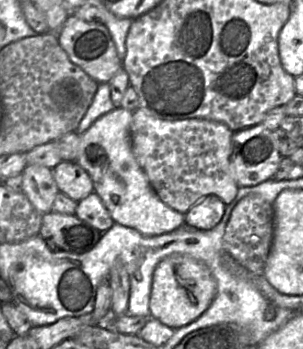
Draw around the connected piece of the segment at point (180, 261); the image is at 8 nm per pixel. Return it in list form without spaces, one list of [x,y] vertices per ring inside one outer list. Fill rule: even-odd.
[[[171,255],[163,259],[154,270],[149,304],[150,317],[177,329],[203,314],[216,294],[216,280],[203,262],[188,255]]]

